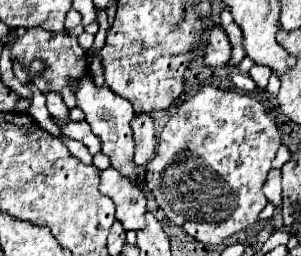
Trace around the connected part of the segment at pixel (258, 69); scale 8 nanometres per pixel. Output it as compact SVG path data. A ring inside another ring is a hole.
M255 64L255 66L249 70L249 76L255 80L257 88L261 88L261 90L267 86L269 74L271 74L271 68L269 68L269 66L261 66L261 64Z

